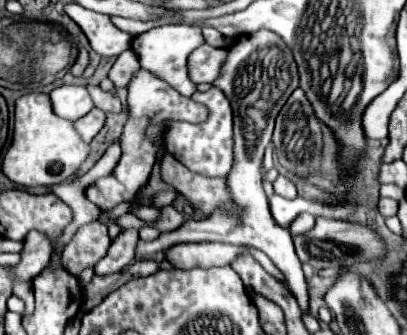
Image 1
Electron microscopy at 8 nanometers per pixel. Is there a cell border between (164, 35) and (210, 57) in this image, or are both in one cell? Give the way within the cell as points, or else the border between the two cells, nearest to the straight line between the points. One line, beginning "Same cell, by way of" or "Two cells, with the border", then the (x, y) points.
Two cells, with the border (197, 84), (195, 82), (192, 82), (192, 80), (190, 80), (189, 77), (189, 57), (195, 49), (198, 49), (198, 46), (201, 46), (205, 43)

